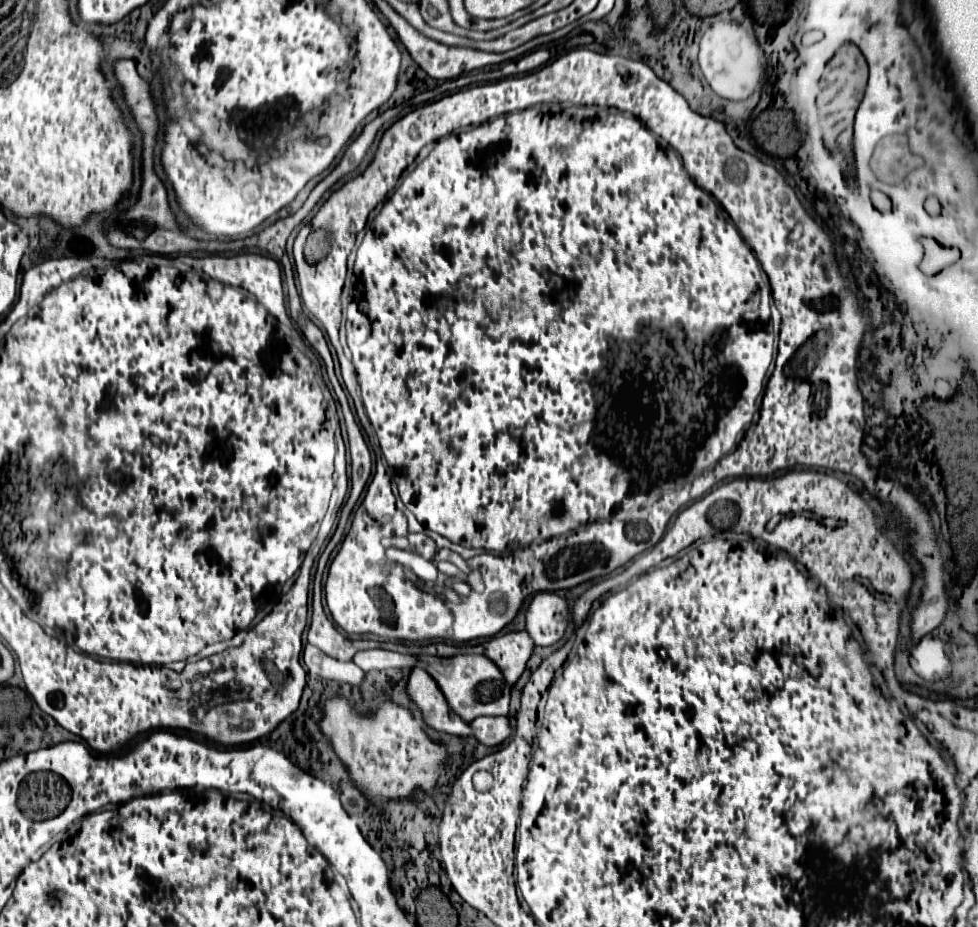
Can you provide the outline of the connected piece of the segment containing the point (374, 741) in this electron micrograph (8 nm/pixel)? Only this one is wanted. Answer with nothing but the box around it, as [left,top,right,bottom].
[321,699,445,803]

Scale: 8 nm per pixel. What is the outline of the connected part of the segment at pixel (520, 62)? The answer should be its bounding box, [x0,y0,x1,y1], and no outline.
[515,49,549,73]

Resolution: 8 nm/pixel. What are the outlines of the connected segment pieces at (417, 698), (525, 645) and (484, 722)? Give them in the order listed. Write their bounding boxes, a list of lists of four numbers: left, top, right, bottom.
[[405,669,471,737],[467,631,535,685],[471,717,511,747]]

